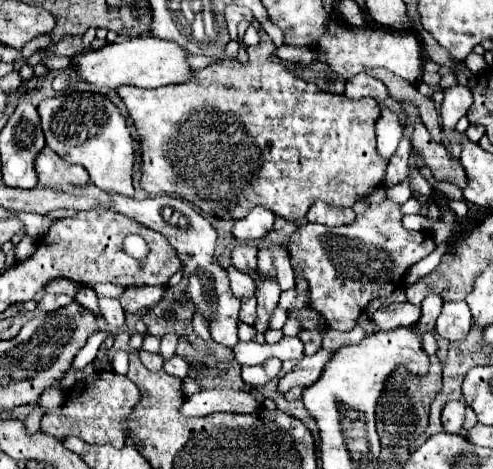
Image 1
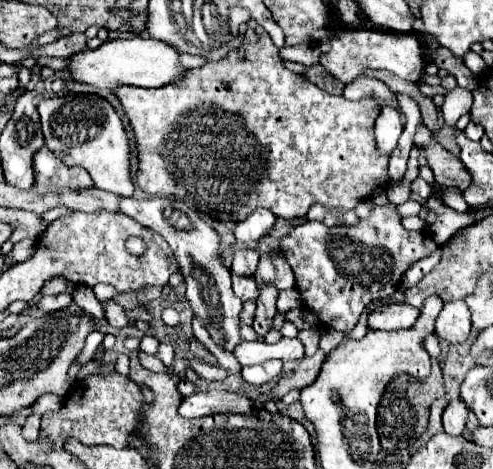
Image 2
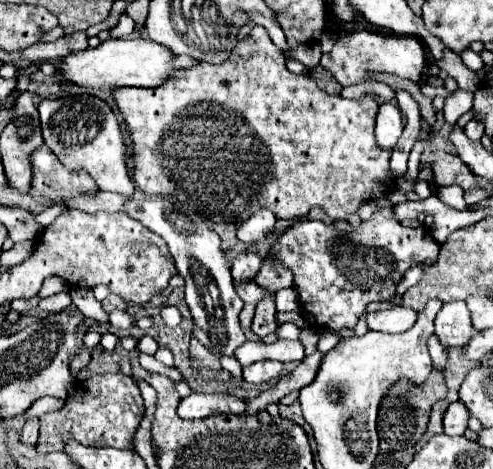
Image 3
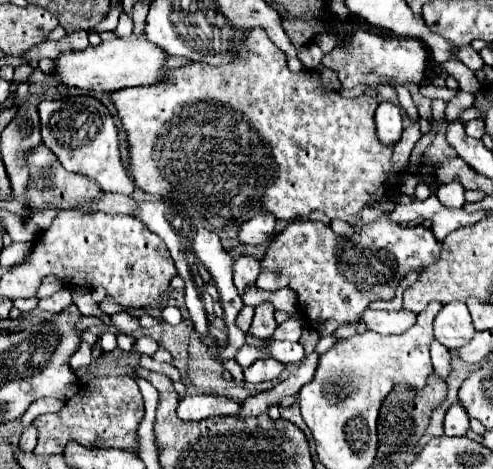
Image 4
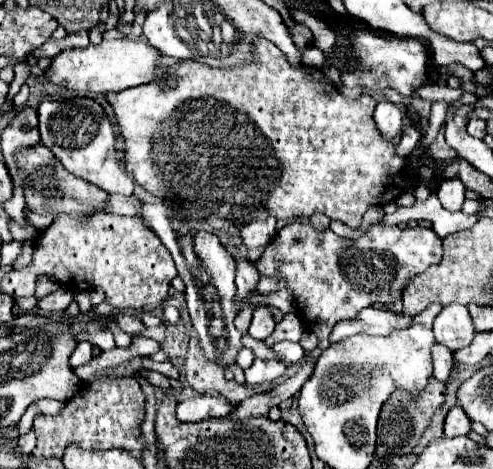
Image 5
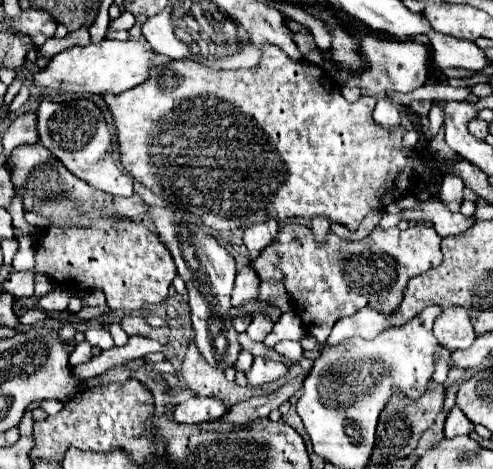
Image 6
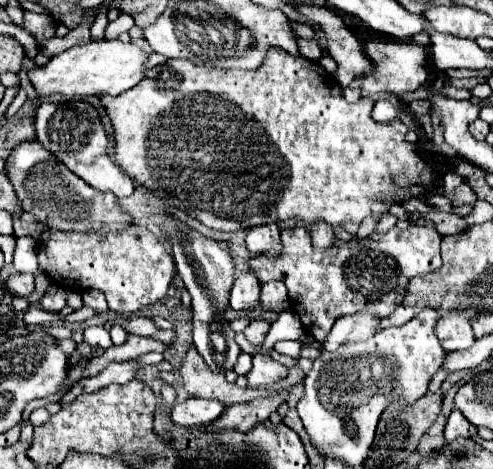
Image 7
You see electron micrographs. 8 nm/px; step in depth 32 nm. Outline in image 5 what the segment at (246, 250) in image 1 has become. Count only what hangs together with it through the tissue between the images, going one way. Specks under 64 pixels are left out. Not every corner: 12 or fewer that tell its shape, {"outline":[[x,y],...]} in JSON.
{"outline":[[256,262],[236,264],[236,296],[244,298],[256,290],[260,274]]}

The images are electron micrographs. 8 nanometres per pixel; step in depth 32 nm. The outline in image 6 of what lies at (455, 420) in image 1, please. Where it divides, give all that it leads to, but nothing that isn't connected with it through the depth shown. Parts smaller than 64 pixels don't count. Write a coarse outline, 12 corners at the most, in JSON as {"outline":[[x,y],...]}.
{"outline":[[452,408],[444,424],[444,436],[472,434],[474,424],[460,408]]}

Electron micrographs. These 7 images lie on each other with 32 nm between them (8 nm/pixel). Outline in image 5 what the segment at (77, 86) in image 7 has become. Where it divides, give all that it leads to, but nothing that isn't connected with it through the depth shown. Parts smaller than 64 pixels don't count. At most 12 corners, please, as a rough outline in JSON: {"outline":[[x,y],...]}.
{"outline":[[144,38],[60,52],[44,82],[120,92],[156,80]]}

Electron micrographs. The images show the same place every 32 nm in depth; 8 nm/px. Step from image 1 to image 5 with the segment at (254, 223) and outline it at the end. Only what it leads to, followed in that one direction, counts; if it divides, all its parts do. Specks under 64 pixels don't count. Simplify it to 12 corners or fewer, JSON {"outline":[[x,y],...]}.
{"outline":[[276,218],[252,220],[240,230],[248,248],[266,246],[276,236]]}

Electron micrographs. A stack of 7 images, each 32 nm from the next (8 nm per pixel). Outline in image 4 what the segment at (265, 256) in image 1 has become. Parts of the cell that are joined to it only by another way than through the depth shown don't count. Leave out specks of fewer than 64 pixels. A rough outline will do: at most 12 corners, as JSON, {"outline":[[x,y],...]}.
{"outline":[[262,270],[256,286],[280,290],[290,284],[288,274]]}

